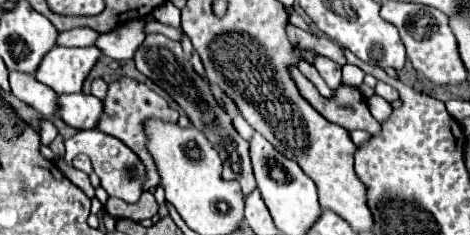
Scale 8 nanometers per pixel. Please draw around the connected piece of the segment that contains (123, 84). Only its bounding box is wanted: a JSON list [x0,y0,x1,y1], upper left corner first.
[97,76,179,192]

